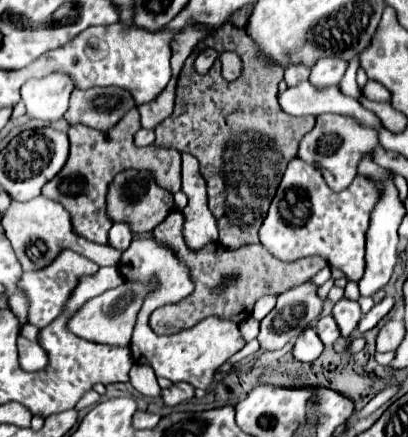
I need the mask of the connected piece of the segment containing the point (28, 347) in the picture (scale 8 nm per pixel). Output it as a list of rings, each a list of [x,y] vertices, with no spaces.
[[[22,335],[18,337],[18,353],[24,371],[42,371],[48,365],[48,353],[36,341],[28,341]]]

